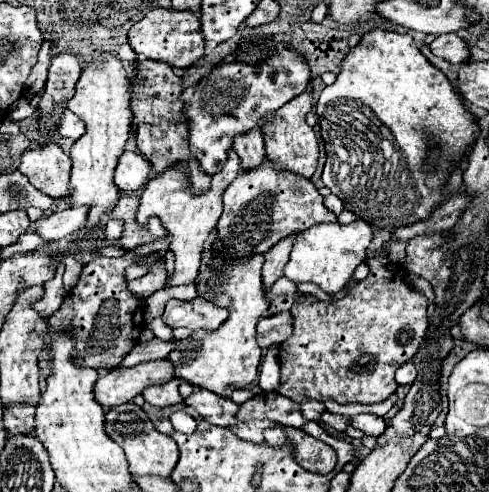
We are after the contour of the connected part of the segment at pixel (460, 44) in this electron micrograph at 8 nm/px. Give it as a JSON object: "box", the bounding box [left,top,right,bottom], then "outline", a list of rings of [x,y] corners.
{"box":[429,33,471,65],"outline":[[[445,33],[437,37],[429,45],[429,49],[435,57],[443,57],[445,61],[455,63],[455,65],[471,61],[471,47],[457,33]]]}

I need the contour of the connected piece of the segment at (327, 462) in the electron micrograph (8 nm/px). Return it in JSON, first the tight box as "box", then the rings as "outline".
{"box":[285,427,337,475],"outline":[[[286,427],[285,431],[287,435],[291,435],[291,441],[295,445],[297,463],[303,469],[307,469],[311,473],[321,473],[321,475],[327,475],[335,469],[337,457],[329,445],[325,445],[323,441],[319,441],[311,435],[305,435],[303,431],[293,427]]]}

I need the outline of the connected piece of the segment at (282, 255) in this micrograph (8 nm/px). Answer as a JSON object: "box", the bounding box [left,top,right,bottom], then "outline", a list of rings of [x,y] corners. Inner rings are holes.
{"box":[263,237,295,297],"outline":[[[287,237],[283,241],[279,241],[277,245],[273,245],[267,253],[265,253],[265,265],[263,265],[263,287],[265,293],[269,297],[269,291],[273,287],[273,283],[283,277],[283,267],[289,261],[289,253],[291,253],[291,245],[293,245],[295,237]]]}

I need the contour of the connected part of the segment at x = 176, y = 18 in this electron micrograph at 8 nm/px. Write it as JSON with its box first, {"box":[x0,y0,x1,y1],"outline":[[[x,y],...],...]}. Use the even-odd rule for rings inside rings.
{"box":[129,9,205,69],"outline":[[[173,9],[149,11],[141,21],[137,21],[129,29],[129,45],[143,59],[163,61],[179,69],[195,65],[203,57],[203,47],[205,47],[199,17],[193,15],[191,11],[173,11]]]}

